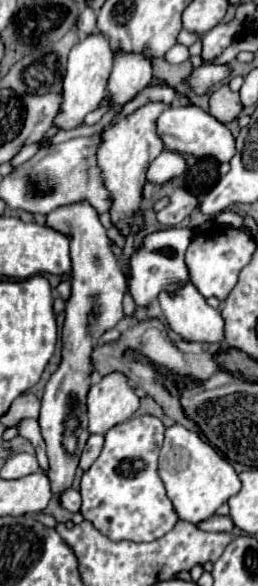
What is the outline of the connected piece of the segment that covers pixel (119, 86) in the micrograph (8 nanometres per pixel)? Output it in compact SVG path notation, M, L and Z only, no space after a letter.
M117 49L113 59L113 71L107 85L107 95L99 107L107 105L107 99L115 105L123 105L133 99L141 89L149 85L153 77L151 59L145 53L125 53Z

